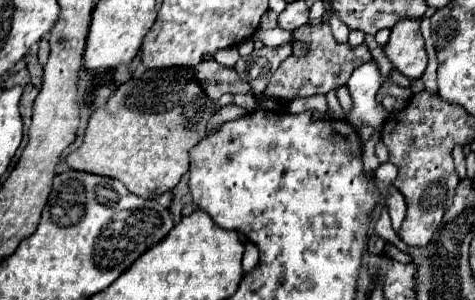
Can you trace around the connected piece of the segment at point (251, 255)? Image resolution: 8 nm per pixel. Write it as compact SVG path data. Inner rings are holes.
M246 243L246 251L244 251L244 259L242 259L242 267L244 267L244 271L248 273L248 271L252 271L254 267L258 265L258 249L256 249L256 245L254 243Z

